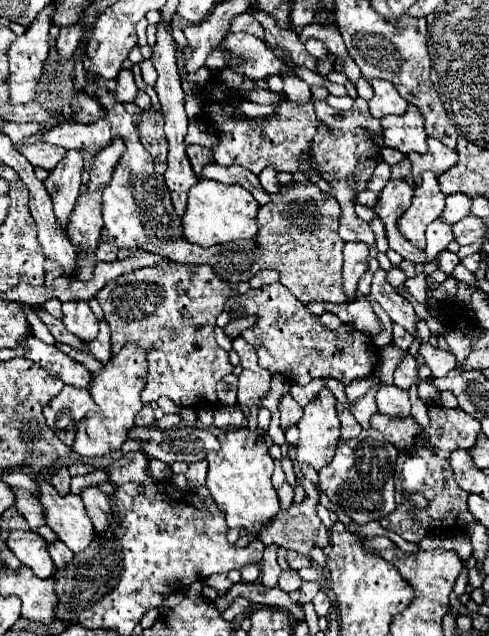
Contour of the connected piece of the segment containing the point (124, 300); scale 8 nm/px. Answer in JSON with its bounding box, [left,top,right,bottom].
[96,262,234,408]

